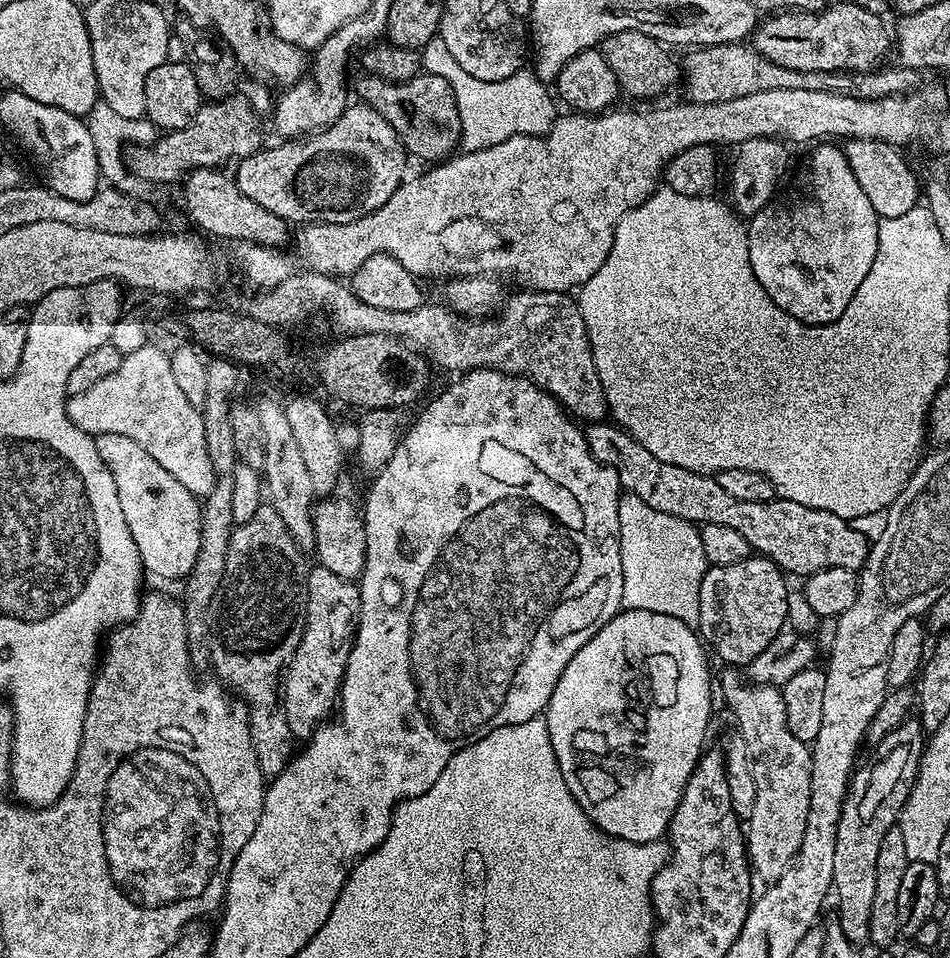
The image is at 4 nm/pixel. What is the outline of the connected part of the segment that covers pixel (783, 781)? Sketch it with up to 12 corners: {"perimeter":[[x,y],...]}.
{"perimeter":[[724,670],[718,692],[754,766],[752,871],[774,882],[810,814],[811,747],[780,688]]}

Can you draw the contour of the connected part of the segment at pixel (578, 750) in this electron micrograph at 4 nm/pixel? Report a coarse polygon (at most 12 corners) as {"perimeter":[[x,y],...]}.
{"perimeter":[[624,608],[546,709],[556,761],[606,834],[657,842],[705,751],[714,688],[656,680],[706,652]]}

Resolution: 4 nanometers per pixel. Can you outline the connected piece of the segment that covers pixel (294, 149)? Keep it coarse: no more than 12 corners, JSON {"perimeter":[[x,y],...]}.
{"perimeter":[[356,102],[329,128],[235,165],[289,225],[379,210],[410,161]]}

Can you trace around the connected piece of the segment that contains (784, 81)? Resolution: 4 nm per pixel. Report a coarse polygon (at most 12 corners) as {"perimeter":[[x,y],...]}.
{"perimeter":[[744,42],[697,47],[682,60],[694,104],[758,90],[810,88]]}

